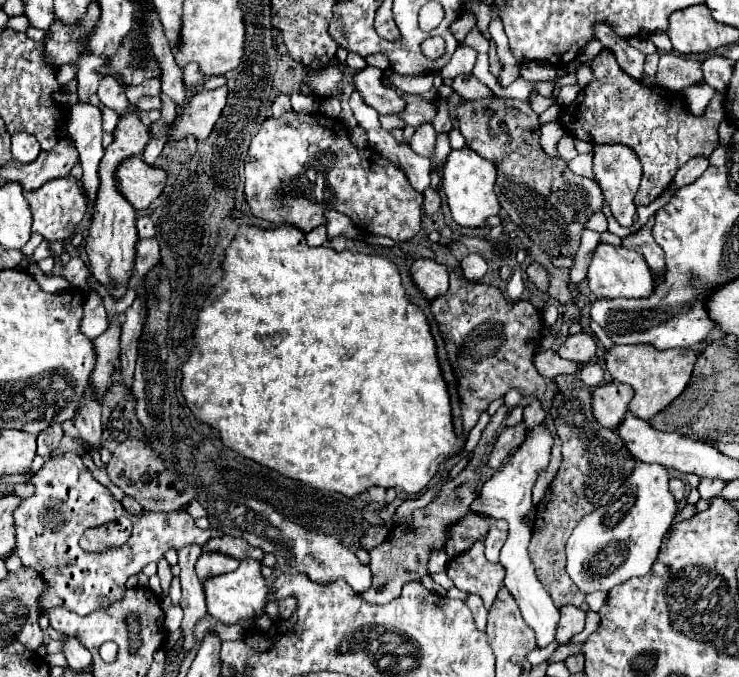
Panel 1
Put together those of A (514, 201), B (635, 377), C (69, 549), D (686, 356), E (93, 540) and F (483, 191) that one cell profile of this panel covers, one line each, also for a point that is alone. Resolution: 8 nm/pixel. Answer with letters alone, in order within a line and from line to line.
A
B D
C
E
F

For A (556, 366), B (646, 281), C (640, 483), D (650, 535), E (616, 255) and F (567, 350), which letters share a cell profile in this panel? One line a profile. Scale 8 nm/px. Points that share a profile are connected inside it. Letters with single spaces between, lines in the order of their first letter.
A
B E
C D
F

